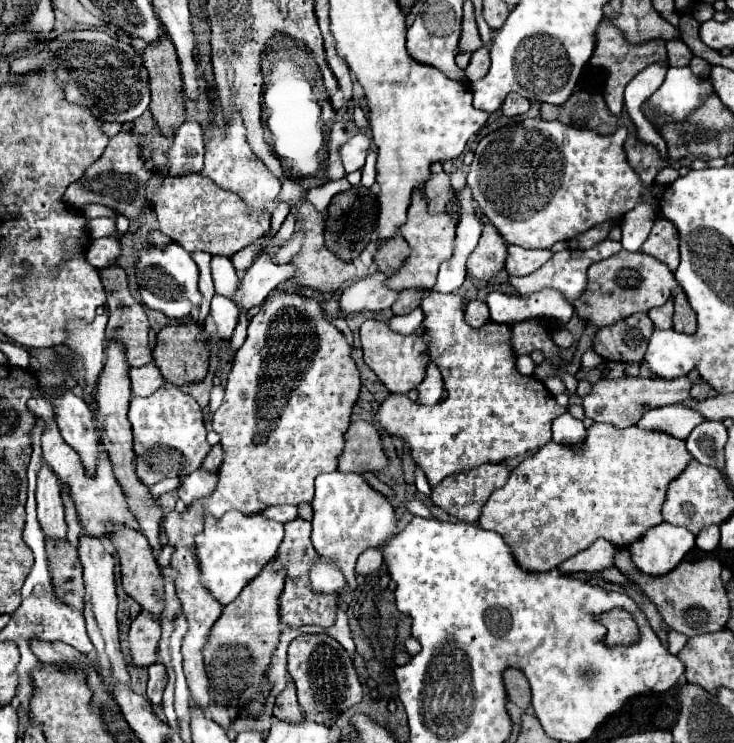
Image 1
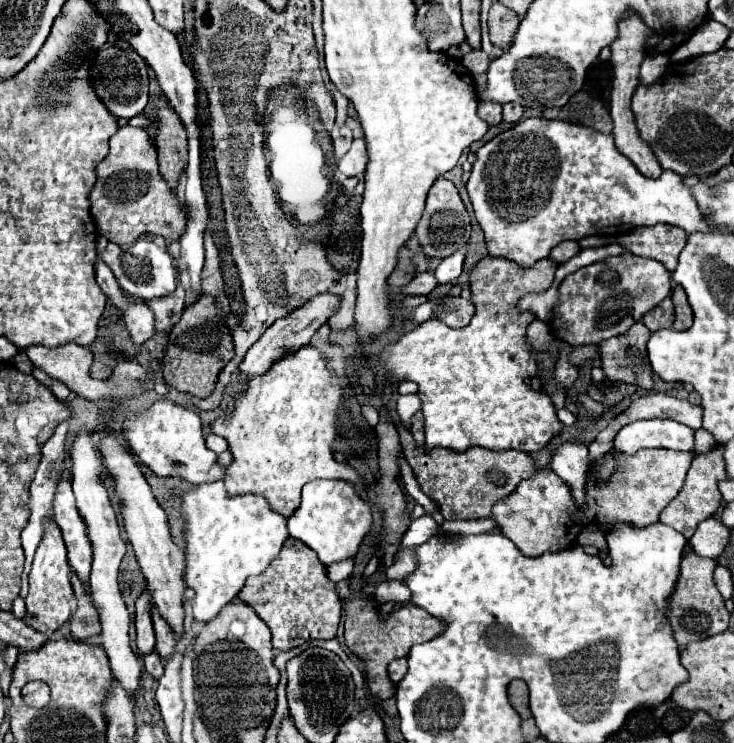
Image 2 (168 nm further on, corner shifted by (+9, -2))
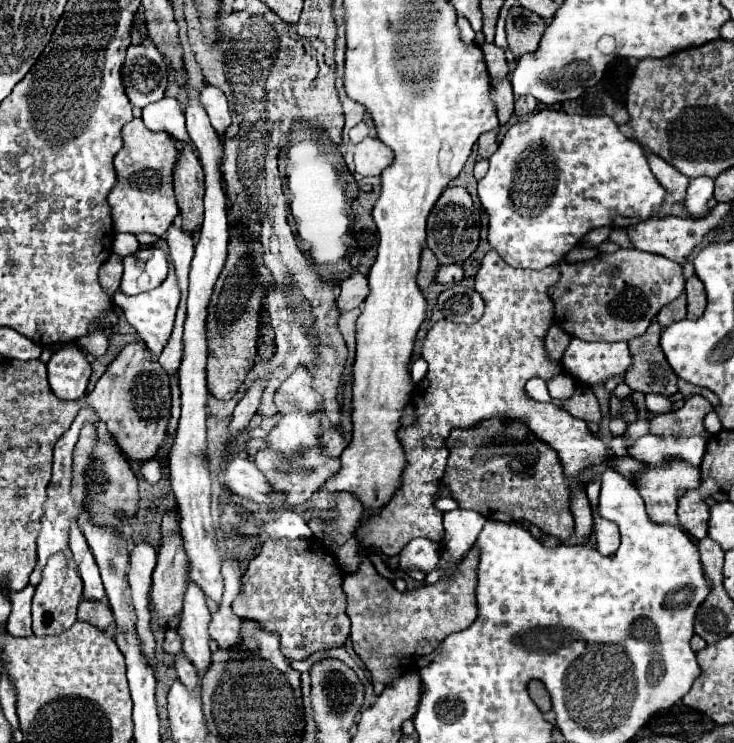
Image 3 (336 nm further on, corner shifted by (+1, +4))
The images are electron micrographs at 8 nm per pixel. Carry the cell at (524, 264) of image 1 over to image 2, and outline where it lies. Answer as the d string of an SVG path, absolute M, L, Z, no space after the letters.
M564 241L564 243L556 245L556 247L550 251L548 259L552 259L554 263L564 263L564 261L568 261L570 257L574 257L578 251L580 251L580 247L578 247L576 241Z

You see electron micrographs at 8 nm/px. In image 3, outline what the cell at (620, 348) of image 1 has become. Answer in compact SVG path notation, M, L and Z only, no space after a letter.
M654 319L644 335L628 341L634 365L624 375L624 383L632 391L640 391L644 395L660 393L664 397L672 397L678 393L678 375L668 365L664 351L660 349L660 333L662 327Z

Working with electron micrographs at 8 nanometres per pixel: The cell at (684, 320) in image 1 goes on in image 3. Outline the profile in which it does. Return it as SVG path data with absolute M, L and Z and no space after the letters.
M692 275L686 281L686 295L688 295L688 319L698 319L706 309L706 291L704 283Z

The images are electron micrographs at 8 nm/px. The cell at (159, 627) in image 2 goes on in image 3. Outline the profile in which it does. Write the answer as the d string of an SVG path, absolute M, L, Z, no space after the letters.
M180 653L176 655L176 673L178 673L178 679L186 685L186 689L196 689L200 679L198 679L198 673L194 669L194 665Z

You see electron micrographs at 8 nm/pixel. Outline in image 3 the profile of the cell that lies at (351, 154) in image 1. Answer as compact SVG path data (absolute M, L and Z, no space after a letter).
M366 137L354 149L356 173L360 173L364 177L380 175L392 163L392 157L394 157L392 149L388 149L380 139Z

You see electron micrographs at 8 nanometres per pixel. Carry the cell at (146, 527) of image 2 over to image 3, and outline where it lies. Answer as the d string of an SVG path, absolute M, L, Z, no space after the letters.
M190 581L184 595L184 609L178 633L184 639L184 655L188 657L188 661L192 661L192 665L196 665L196 671L206 671L212 663L212 643L208 635L210 619L212 617L206 607L202 589Z

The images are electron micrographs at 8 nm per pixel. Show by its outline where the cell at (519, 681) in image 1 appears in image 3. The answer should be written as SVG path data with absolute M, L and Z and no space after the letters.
M530 681L528 691L530 691L530 697L534 699L534 703L538 705L538 709L540 709L542 713L546 713L546 711L552 709L552 701L550 701L550 695L548 695L544 683L540 683L540 681Z

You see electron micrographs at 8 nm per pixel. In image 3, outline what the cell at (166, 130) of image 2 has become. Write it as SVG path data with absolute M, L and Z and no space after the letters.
M182 145L180 161L174 169L174 191L182 217L180 227L184 233L194 235L200 231L200 221L204 221L204 171L188 145Z

